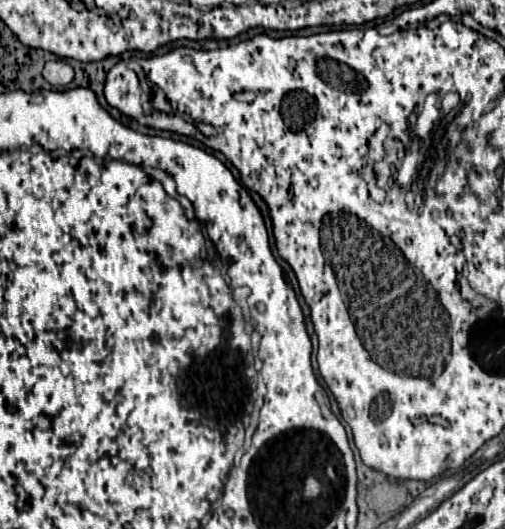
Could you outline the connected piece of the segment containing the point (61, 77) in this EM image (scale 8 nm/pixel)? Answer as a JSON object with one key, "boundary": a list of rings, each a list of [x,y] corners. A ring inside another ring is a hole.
{"boundary":[[[50,60],[50,62],[46,62],[42,74],[44,74],[46,82],[50,82],[52,86],[66,86],[74,78],[72,66],[68,62],[64,62],[64,60]]]}

